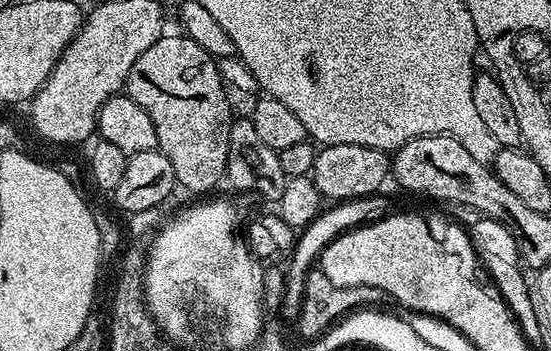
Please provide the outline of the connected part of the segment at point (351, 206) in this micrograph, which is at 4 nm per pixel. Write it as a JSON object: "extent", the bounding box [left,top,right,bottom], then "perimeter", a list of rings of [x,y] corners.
{"extent":[280,193,390,321],"perimeter":[[[377,193],[368,196],[366,199],[350,199],[337,202],[335,205],[329,206],[332,207],[329,211],[327,208],[320,214],[309,227],[303,228],[299,232],[294,243],[294,250],[290,255],[292,264],[288,267],[288,280],[284,283],[284,304],[280,307],[281,313],[288,318],[288,321],[294,320],[296,315],[300,313],[300,306],[304,300],[304,284],[310,274],[310,268],[319,260],[321,251],[332,240],[337,239],[344,232],[352,230],[353,227],[363,227],[375,223],[376,220],[382,219],[389,214],[390,207],[388,207],[387,201],[382,196],[383,194]]]}

